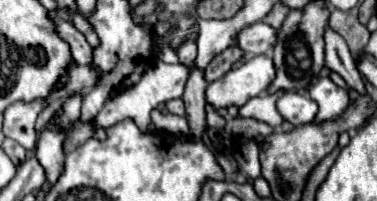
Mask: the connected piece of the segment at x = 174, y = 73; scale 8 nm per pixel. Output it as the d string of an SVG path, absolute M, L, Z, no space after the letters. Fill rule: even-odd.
M154 62L146 72L144 72L144 76L142 76L142 80L136 84L136 86L132 86L132 88L128 88L128 90L122 90L122 92L116 92L106 104L104 104L104 108L100 110L100 114L92 120L92 122L84 122L84 124L80 124L78 128L76 128L76 132L72 132L72 136L68 136L68 144L64 144L64 154L68 154L68 152L74 152L80 144L84 144L84 140L90 140L90 138L94 138L94 132L96 132L96 128L112 128L112 124L118 124L120 120L124 120L124 118L130 118L138 128L140 128L140 132L156 132L156 126L154 126L154 122L152 122L152 118L150 118L150 112L154 110L154 108L158 108L160 104L164 104L164 102L168 102L168 100L174 100L174 98L182 98L182 94L184 94L184 84L186 84L186 80L188 80L188 72L190 72L190 68L188 66L184 66L184 64L164 64L164 62Z

